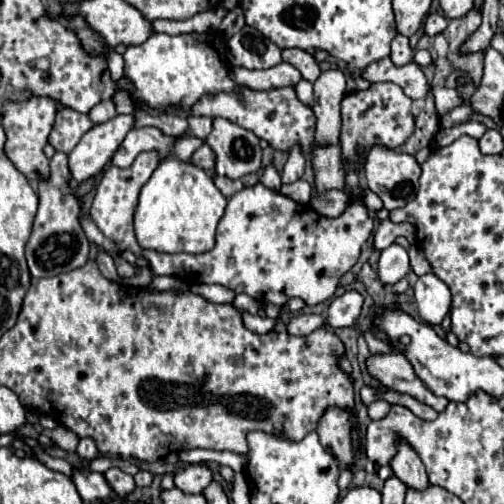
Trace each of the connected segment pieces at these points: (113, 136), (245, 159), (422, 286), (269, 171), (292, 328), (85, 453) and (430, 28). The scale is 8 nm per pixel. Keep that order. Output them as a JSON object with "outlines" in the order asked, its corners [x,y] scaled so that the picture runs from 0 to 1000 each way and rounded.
{"outlines":[[[[232,228],[173,260],[149,288],[149,296],[137,304],[141,351],[153,359],[196,351],[220,323],[220,312],[240,292],[260,252],[264,252],[260,228]]],[[[431,232],[411,288],[427,304],[427,343],[454,355],[478,355],[518,335],[514,272],[498,260]]],[[[847,542],[823,562],[823,597],[835,633],[851,645],[871,645],[895,613],[895,577],[871,550]]],[[[546,331],[522,335],[522,343],[518,343],[518,363],[522,363],[530,375],[538,375],[538,379],[554,379],[554,375],[558,375],[558,351],[554,351],[554,343],[546,339]]],[[[597,621],[597,625],[577,629],[577,637],[569,641],[569,657],[573,657],[577,665],[597,665],[597,669],[601,669],[601,665],[613,665],[613,661],[621,661],[625,653],[633,653],[641,641],[645,641],[645,637],[641,637],[637,625],[621,625],[621,621],[605,625],[605,621]]],[[[165,867],[165,871],[157,871],[153,903],[157,903],[161,911],[173,911],[173,915],[188,911],[188,907],[192,907],[192,883],[188,883],[188,875],[185,875],[181,867]]],[[[851,26],[843,46],[839,46],[843,69],[851,69],[851,73],[863,73],[867,65],[879,65],[883,54],[887,54],[887,34],[875,30],[875,26]]]]}

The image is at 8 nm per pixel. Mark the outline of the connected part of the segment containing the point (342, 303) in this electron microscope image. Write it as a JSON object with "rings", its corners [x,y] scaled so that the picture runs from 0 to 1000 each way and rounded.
{"rings":[[[685,577],[677,589],[669,589],[649,617],[649,641],[657,649],[696,649],[704,645],[712,621],[720,609],[720,585],[712,577]]]}

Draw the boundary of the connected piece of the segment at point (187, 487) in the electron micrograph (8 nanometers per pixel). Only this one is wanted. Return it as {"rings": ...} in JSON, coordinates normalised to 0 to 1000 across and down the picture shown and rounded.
{"rings":[[[375,923],[363,935],[347,938],[347,966],[363,978],[403,978],[403,970],[419,958],[419,935],[403,923]]]}

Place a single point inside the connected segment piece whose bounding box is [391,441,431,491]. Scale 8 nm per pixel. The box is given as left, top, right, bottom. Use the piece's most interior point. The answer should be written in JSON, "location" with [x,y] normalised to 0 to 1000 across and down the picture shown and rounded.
{"location":[808,925]}

